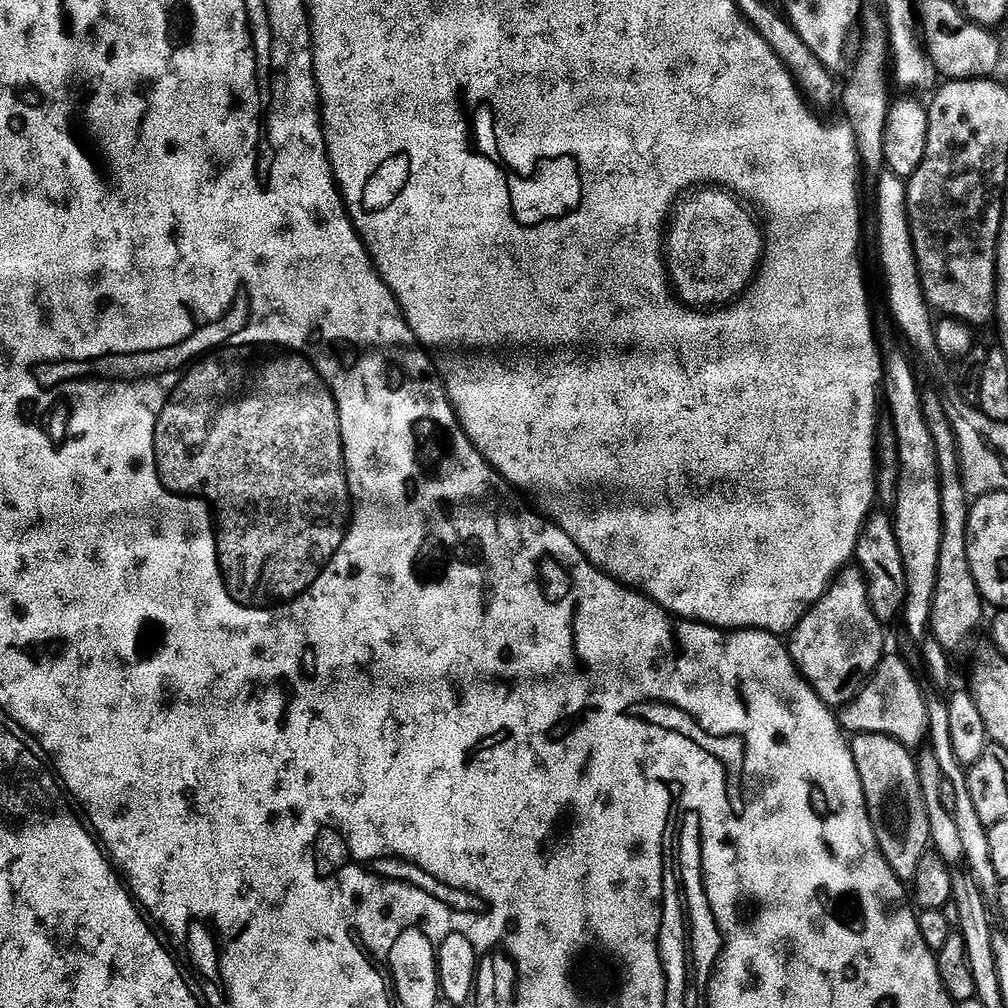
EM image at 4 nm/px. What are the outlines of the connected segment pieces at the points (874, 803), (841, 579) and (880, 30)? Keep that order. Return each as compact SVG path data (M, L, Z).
M861 732L851 737L854 762L858 766L858 778L862 778L862 790L868 800L868 813L876 831L876 841L880 843L882 854L894 870L894 874L905 882L916 879L916 871L924 856L929 855L931 840L930 820L927 817L924 795L920 789L920 775L916 769L917 757L905 745L899 744L893 736Z
M848 566L790 633L792 661L829 706L843 706L860 692L886 655L884 632L868 600L868 582L859 567Z
M876 14L863 19L862 30L865 30L864 42L860 48L860 56L854 66L848 86L840 94L842 106L846 114L845 119L855 132L856 148L859 150L861 165L865 168L882 168L884 163L885 148L885 124L890 107L890 95L888 96L888 84L890 88L890 76L888 73L890 45L887 35L887 23L885 19Z

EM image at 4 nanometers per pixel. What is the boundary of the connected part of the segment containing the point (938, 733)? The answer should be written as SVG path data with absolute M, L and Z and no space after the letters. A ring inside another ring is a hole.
M930 690L925 693L925 700L927 702L930 750L938 760L939 768L943 770L945 781L949 784L951 792L952 790L954 792L952 813L956 826L958 826L959 837L964 849L965 865L974 878L980 892L983 894L983 898L988 904L989 909L997 909L1001 880L997 878L997 874L994 871L994 862L991 861L987 825L983 817L978 814L977 807L974 806L974 800L970 796L967 769L958 762L953 746L951 745L950 714L947 699L941 693Z

